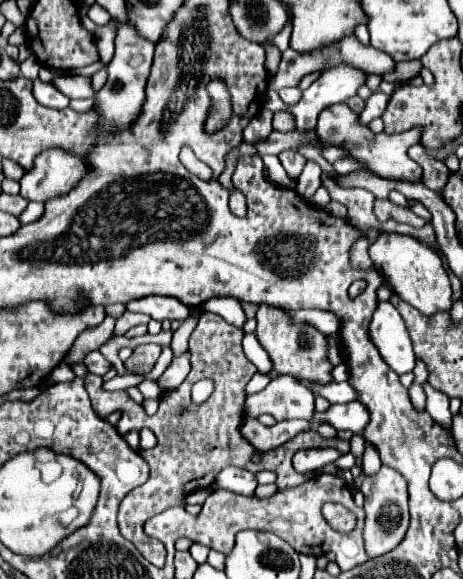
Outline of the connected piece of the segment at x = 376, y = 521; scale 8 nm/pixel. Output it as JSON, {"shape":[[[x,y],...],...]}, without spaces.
{"shape":[[[382,466],[374,476],[366,476],[360,492],[364,494],[364,512],[366,512],[366,524],[364,524],[364,548],[368,558],[378,558],[394,550],[408,530],[410,514],[408,514],[408,486],[404,482],[404,476],[388,466]]]}

